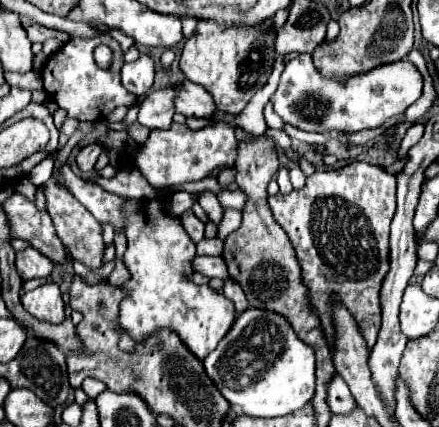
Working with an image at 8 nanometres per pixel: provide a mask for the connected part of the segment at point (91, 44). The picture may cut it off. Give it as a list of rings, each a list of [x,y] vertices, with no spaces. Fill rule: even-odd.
[[[108,33],[96,35],[90,39],[73,37],[44,65],[42,69],[44,89],[60,107],[68,111],[68,117],[74,117],[78,121],[98,121],[98,119],[104,119],[114,107],[118,105],[130,107],[136,101],[136,97],[130,91],[126,91],[126,87],[120,81],[122,65],[124,65],[124,51],[118,45],[118,41],[114,41]],[[100,43],[110,45],[114,49],[114,61],[108,71],[100,69],[92,57],[94,47]]]

